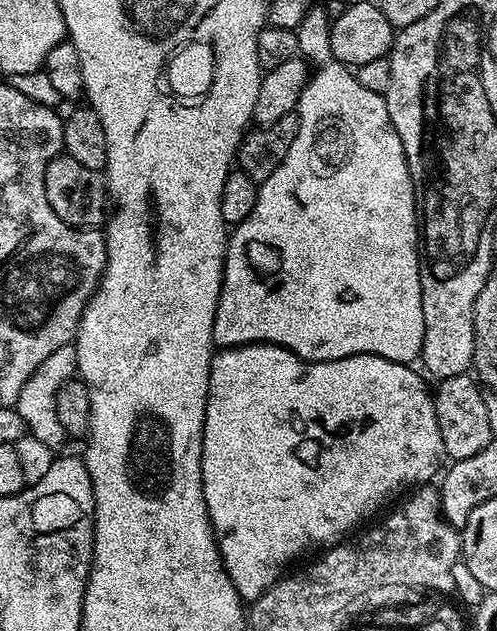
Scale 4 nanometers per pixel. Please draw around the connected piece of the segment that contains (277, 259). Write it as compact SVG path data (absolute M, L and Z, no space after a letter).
M326 60L321 67L312 71L311 77L306 82L301 98L297 101L297 135L291 144L291 148L287 152L287 156L283 160L283 164L279 164L279 168L275 168L275 172L271 172L271 176L267 176L267 180L260 183L257 188L257 199L255 200L255 208L251 208L251 216L247 216L242 222L236 223L232 227L231 233L227 238L225 247L225 271L223 272L223 284L221 285L221 295L219 296L219 304L215 312L215 324L213 325L213 340L218 347L228 348L231 346L250 346L256 342L266 342L267 344L275 344L287 348L291 352L295 352L295 356L299 356L308 362L326 362L327 360L343 360L347 356L355 356L356 354L374 354L375 356L383 356L387 360L395 360L396 362L404 362L413 364L421 357L421 349L423 348L423 332L425 325L423 324L423 300L421 299L421 256L419 253L419 211L417 209L417 196L413 193L413 181L411 180L411 172L407 164L407 156L403 152L403 140L399 140L399 132L395 132L395 128L391 124L391 116L387 112L387 104L382 95L370 92L368 88L363 88L363 84L359 84L354 71L350 67L341 65L340 62Z

